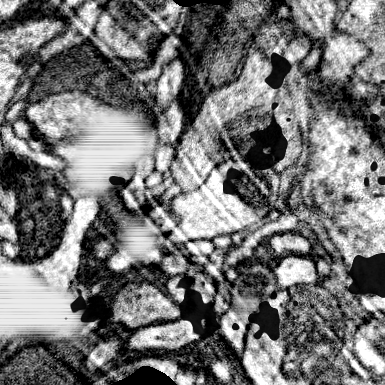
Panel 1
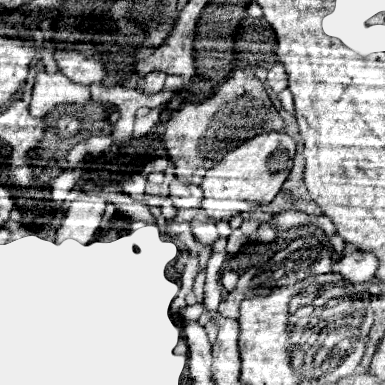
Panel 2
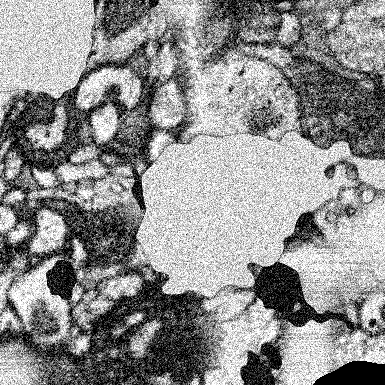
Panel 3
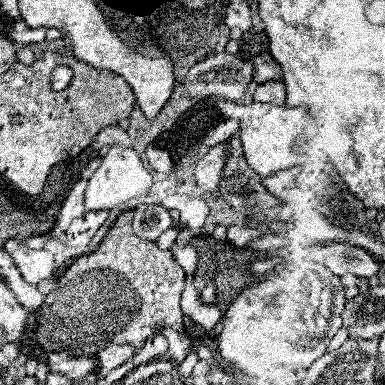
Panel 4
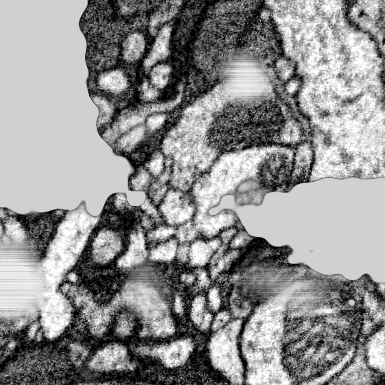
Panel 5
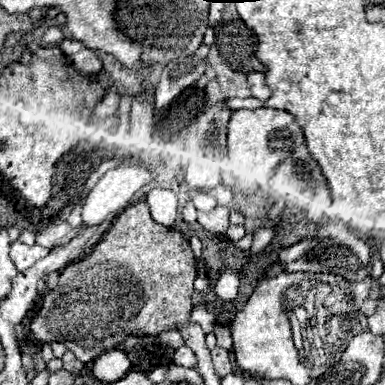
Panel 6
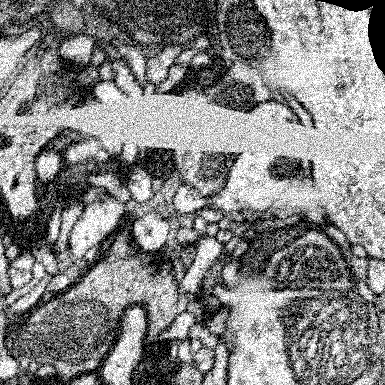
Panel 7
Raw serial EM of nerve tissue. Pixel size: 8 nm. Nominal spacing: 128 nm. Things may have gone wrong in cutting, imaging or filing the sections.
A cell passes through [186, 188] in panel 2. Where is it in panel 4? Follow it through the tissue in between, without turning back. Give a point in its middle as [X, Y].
[208, 173]

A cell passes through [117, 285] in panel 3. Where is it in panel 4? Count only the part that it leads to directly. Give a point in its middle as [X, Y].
[150, 222]

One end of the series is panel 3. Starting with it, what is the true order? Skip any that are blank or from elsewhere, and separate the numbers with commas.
3, 1, 5, 2, 7, 6, 4

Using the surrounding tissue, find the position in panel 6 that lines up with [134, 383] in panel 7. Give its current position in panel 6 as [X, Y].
[147, 365]

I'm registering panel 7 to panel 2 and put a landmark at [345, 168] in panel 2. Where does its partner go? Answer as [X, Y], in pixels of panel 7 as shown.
[345, 188]

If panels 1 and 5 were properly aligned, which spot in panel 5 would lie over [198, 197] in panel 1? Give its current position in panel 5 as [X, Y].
[204, 192]

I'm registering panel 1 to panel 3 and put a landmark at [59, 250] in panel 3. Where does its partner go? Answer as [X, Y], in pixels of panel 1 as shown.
[56, 252]

